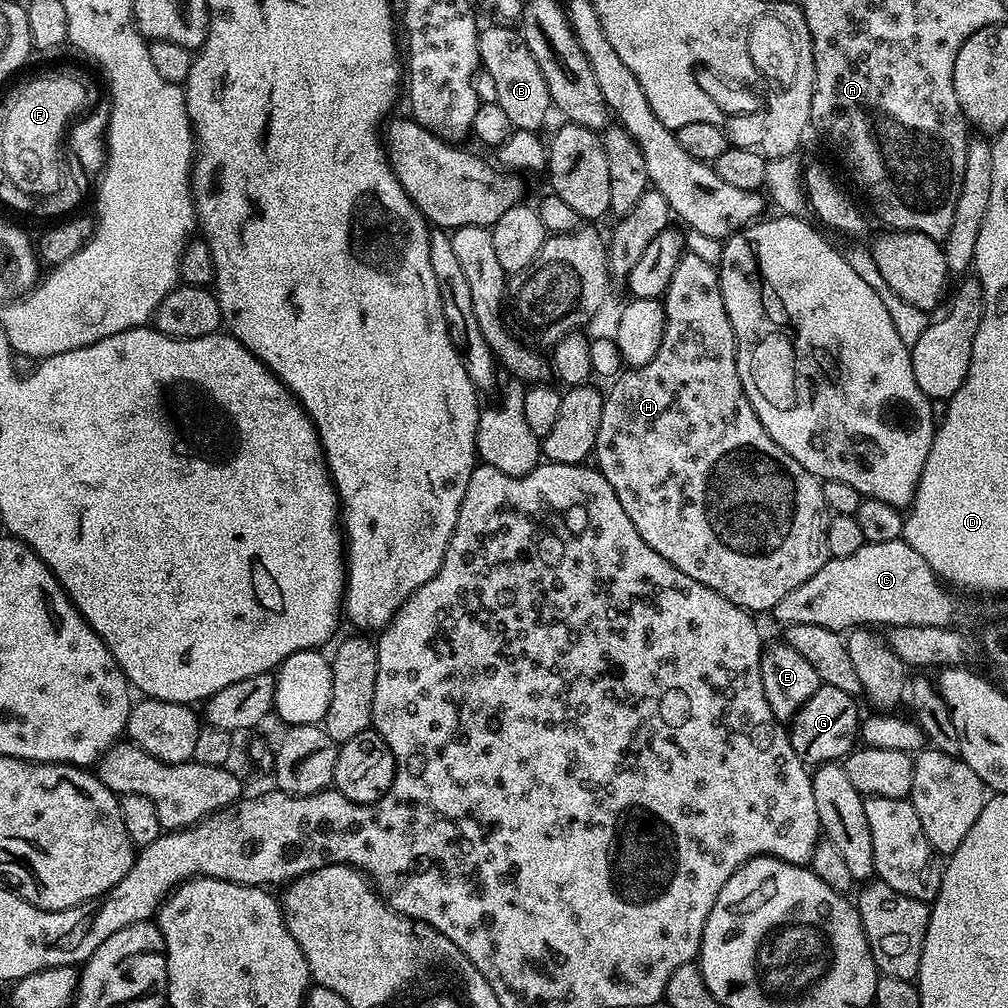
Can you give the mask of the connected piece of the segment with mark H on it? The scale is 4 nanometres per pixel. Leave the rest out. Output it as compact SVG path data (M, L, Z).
M692 250L685 251L678 262L678 266L674 266L674 274L670 274L668 290L662 297L662 303L664 306L664 333L654 358L650 358L650 362L646 362L646 366L641 368L621 371L620 375L611 381L610 387L612 389L607 389L604 409L602 410L602 426L598 426L598 438L596 439L596 451L594 453L595 467L606 478L606 482L610 482L614 494L618 494L618 502L622 502L622 510L626 510L630 522L634 522L634 530L638 530L638 534L642 534L642 542L646 542L646 546L650 546L650 550L658 550L658 554L662 554L662 558L666 558L666 562L670 562L670 566L678 566L678 570L682 570L682 574L690 574L690 578L694 578L694 582L702 582L702 586L710 586L718 594L722 594L727 600L734 602L734 606L745 608L747 612L753 614L759 614L759 612L771 613L775 604L782 602L782 598L786 598L786 594L790 594L790 590L794 590L794 586L802 586L802 582L814 578L814 574L818 574L818 570L822 570L822 566L830 559L826 546L826 530L830 519L830 509L824 497L824 485L817 476L810 474L798 461L790 458L790 454L786 454L786 450L782 450L782 446L778 446L778 442L774 442L774 438L770 438L770 434L762 426L758 414L754 414L754 406L750 402L750 398L746 398L746 390L742 390L742 378L738 378L734 326L730 326L730 318L726 314L726 302L722 302L720 274L717 265L713 261L711 264L710 261L703 260L698 253L692 252Z

